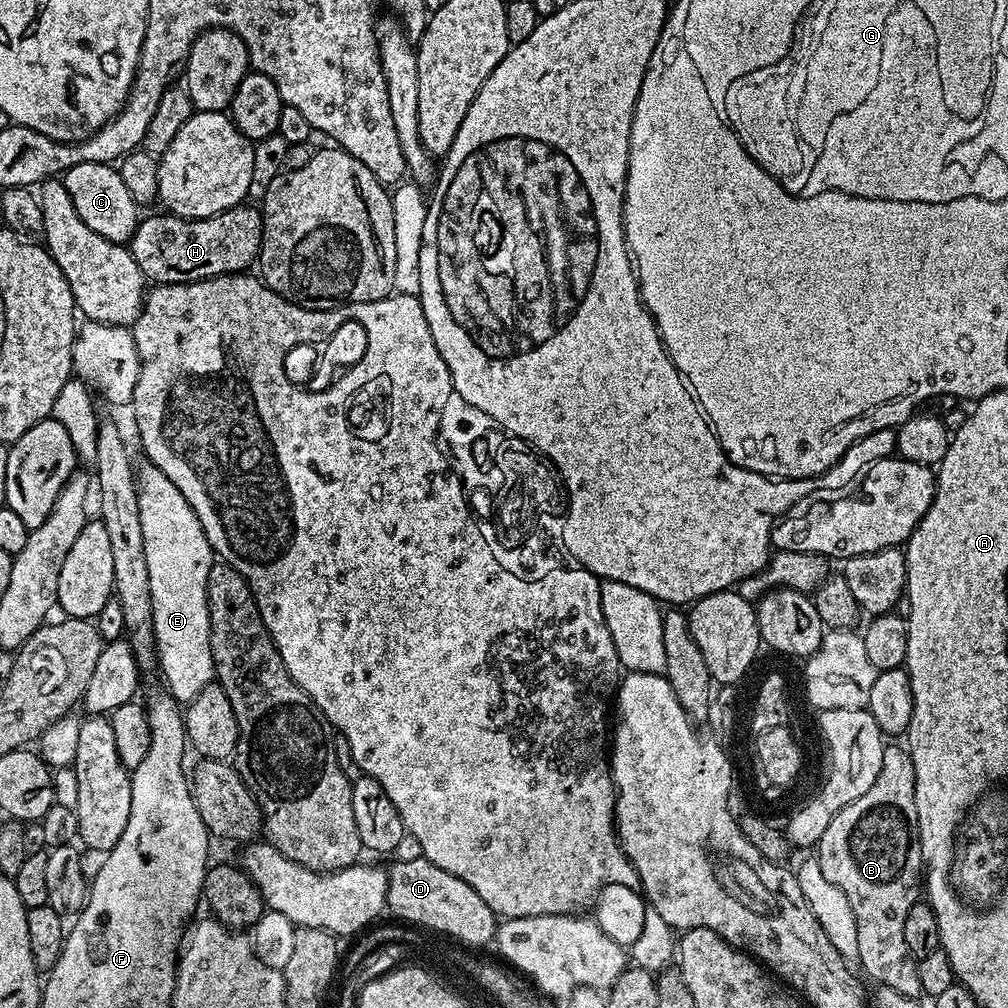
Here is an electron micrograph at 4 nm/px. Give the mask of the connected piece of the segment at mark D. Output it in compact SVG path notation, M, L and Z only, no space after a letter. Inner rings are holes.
M423 858L414 862L396 860L393 868L387 869L388 902L387 911L393 917L412 917L412 920L424 920L425 924L436 925L437 928L447 929L453 941L461 945L488 944L496 939L498 917L496 913L462 882L462 878L454 878L454 874L446 874L442 866L434 866L434 862Z

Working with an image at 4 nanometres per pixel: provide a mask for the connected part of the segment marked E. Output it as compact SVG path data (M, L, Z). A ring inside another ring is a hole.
M140 458L135 461L134 475L136 477L136 490L138 492L138 518L142 518L142 543L146 550L146 567L150 574L150 598L152 599L152 629L154 630L154 638L156 639L156 658L155 663L160 664L160 672L164 675L166 691L169 696L174 697L178 702L190 702L196 697L207 684L213 683L214 673L216 671L216 663L214 662L214 654L210 648L210 610L208 609L208 579L210 578L210 570L214 563L214 553L210 542L206 538L206 534L202 530L202 522L198 522L198 514L194 514L194 510L190 506L190 502L186 502L186 498L182 498L182 490L178 490L178 486L174 486L174 482L170 482L170 478L166 478L166 474L162 474L162 470L158 470L158 466L154 466L147 458Z

